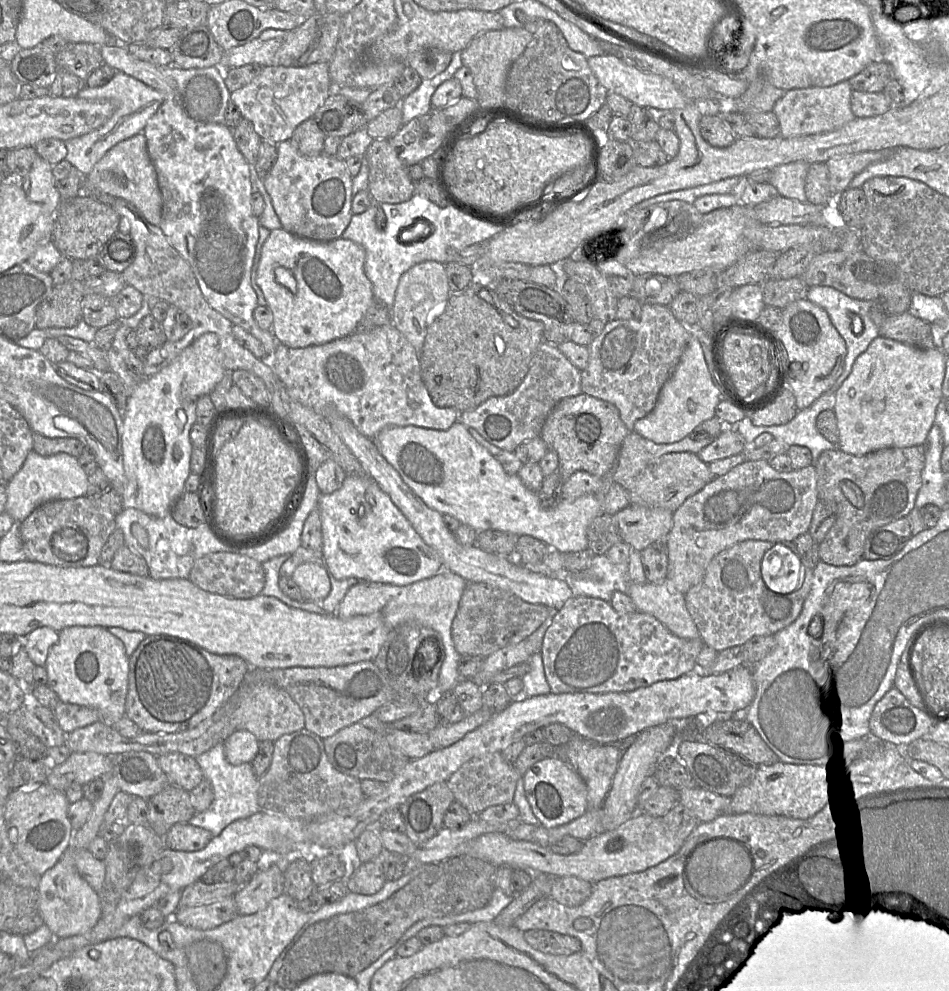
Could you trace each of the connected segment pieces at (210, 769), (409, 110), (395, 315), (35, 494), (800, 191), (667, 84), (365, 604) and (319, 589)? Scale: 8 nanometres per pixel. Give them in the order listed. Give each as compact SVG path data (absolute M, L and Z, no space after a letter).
M223 743L215 745L195 759L204 773L204 780L208 780L212 786L214 800L208 810L197 812L189 820L189 824L204 828L210 831L213 836L217 836L229 824L261 811L258 795L258 777L255 775L253 766L250 763L243 763L240 765L230 764L225 757Z
M463 50L454 52L449 66L443 72L431 79L423 79L415 91L402 99L401 111L404 124L426 114L432 108L431 98L435 90L444 81L453 78L456 71L463 66L462 52Z
M425 261L414 265L401 275L391 308L391 320L418 353L425 341L430 310L440 303L447 303L449 296L450 288L445 264Z
M32 449L21 469L6 483L6 489L5 512L14 521L23 522L34 509L43 503L86 496L88 476L79 465L77 458L69 454L40 456Z
M801 160L775 167L770 183L779 195L806 203L805 184L809 166L808 162Z
M604 54L587 59L592 72L608 92L621 95L634 105L646 109L673 111L683 109L693 102L682 95L669 80L627 65L613 55Z
M361 581L351 587L340 603L336 615L347 619L380 612L392 596L392 585Z
M306 562L300 564L294 570L292 579L305 596L304 601L321 604L331 590L330 577L323 563Z

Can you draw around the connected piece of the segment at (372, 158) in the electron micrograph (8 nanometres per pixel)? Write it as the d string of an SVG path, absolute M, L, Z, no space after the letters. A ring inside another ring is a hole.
M373 140L366 153L368 191L378 203L400 204L415 194L415 182L388 140Z

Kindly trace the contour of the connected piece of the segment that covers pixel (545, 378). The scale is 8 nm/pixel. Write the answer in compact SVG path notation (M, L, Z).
M542 341L532 358L524 380L512 394L490 397L476 408L460 412L458 421L475 429L488 442L504 451L514 451L520 444L540 437L543 424L557 403L564 398L582 393L581 371L569 361L557 346Z

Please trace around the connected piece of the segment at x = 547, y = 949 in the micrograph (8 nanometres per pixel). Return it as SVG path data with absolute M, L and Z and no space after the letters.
M533 929L524 932L526 942L534 949L552 955L571 955L581 951L577 938L556 932Z

